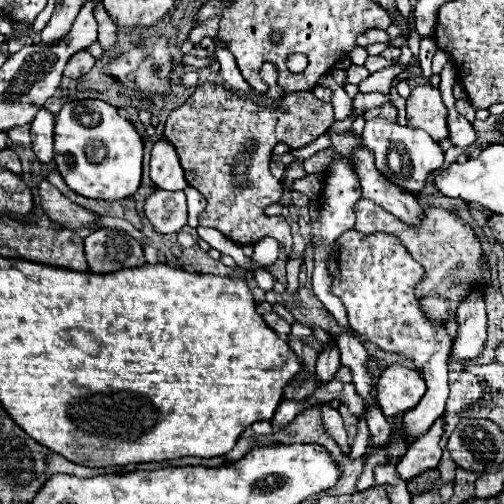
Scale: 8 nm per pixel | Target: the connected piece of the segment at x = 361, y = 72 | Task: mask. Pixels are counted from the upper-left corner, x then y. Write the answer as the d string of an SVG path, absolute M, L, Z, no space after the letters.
M350 65L346 69L346 83L354 83L358 85L362 79L368 77L368 69L366 67L358 67L358 65Z

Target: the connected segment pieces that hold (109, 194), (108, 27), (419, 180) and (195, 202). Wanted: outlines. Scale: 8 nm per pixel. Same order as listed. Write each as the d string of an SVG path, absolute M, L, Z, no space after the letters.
M98 99L66 103L56 115L54 163L66 185L90 199L124 199L138 191L144 143L134 125L120 111Z
M100 1L96 3L96 21L98 21L98 43L104 49L114 49L116 47L116 25L108 19L108 13Z
M370 119L366 121L366 127L360 135L362 145L374 153L376 159L376 169L390 177L390 181L406 191L420 191L424 187L424 181L428 173L434 169L440 169L444 163L444 153L440 145L422 129L414 129L408 125L398 125L390 123L388 119Z
M190 185L184 189L184 193L187 199L188 225L198 227L198 217L206 207L206 199L200 191L190 187Z

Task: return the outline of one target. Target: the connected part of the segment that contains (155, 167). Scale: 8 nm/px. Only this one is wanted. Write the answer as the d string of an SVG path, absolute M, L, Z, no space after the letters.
M158 139L152 147L152 161L150 161L150 179L156 187L166 191L184 189L188 183L184 179L182 165L178 163L178 153L166 139Z

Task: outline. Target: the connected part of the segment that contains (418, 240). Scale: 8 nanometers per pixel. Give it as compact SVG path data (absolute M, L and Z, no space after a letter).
M360 199L354 205L354 213L356 213L356 225L354 225L356 231L360 233L384 231L400 237L400 241L406 245L410 255L424 267L426 277L422 279L422 283L418 283L416 295L420 297L420 305L426 311L426 315L434 321L438 319L446 323L456 313L456 307L462 295L466 293L466 289L470 285L482 287L490 279L488 269L484 267L484 255L476 235L468 225L462 223L462 219L458 219L454 213L446 209L426 207L426 217L420 227L410 227L402 223L392 213L384 211L382 207L378 207L368 199Z

